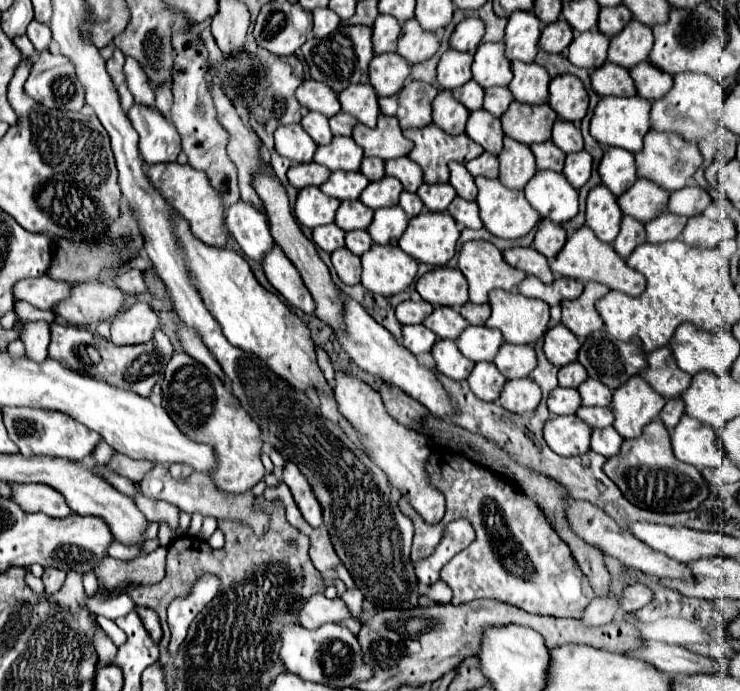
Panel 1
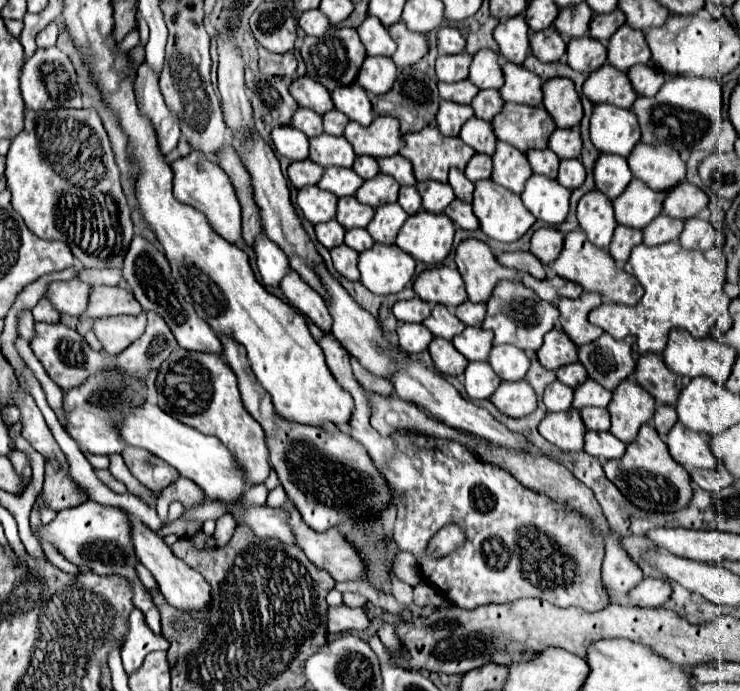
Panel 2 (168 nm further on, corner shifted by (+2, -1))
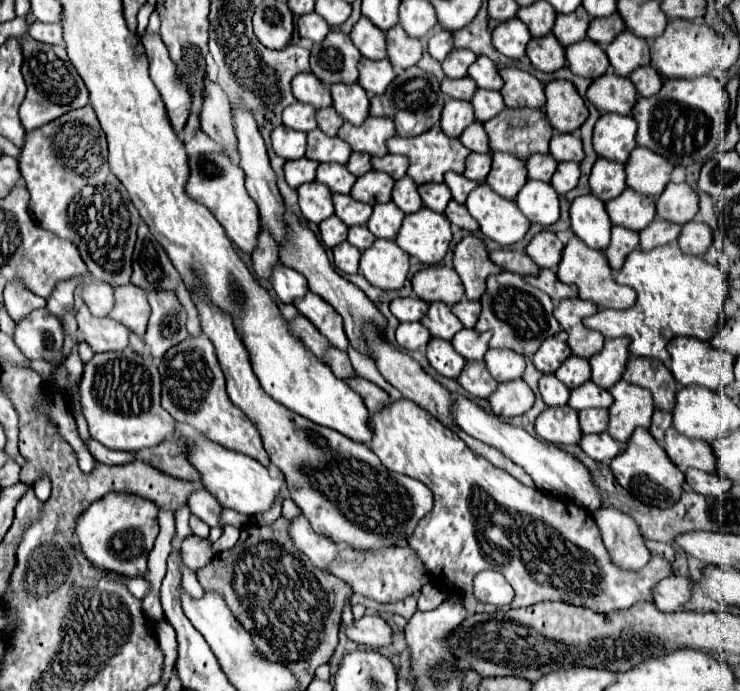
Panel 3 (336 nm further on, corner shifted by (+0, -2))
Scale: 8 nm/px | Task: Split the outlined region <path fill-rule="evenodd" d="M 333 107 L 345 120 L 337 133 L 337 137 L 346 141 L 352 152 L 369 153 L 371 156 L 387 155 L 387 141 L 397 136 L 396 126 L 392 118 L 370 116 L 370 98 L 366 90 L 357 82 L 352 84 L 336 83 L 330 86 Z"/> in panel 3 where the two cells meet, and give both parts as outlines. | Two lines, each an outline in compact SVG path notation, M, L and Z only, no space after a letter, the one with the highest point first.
M357 82L336 83L330 86L333 107L339 115L354 126L359 126L370 116L370 98Z
M373 116L368 117L359 126L345 122L337 133L337 137L346 141L352 148L352 152L369 153L375 157L387 155L387 141L395 136L397 131L392 118Z

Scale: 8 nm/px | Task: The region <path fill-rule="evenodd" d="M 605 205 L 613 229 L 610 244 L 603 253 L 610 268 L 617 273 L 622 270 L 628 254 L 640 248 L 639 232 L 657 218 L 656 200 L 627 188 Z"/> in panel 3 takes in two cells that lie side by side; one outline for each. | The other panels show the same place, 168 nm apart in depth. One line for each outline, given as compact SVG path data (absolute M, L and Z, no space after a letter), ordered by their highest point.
M625 189L616 199L605 203L612 226L620 226L640 232L654 221L656 216L655 197Z
M613 226L610 244L603 253L606 254L610 268L614 273L617 273L622 270L628 254L639 248L639 232L632 232L630 229Z

